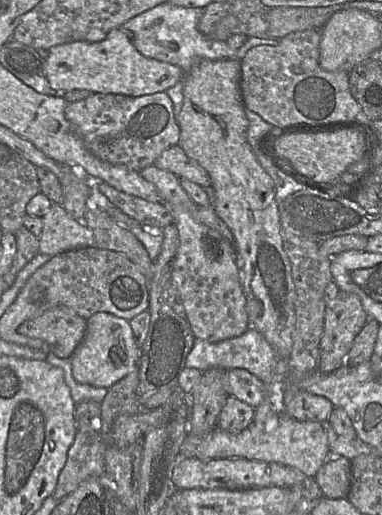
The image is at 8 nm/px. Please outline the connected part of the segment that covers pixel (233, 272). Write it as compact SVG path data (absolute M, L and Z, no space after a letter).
M154 164L142 169L140 175L155 186L178 230L179 245L173 260L171 283L179 293L194 337L219 342L241 336L249 328L249 321L234 242L195 220L199 206L182 189L178 176Z

